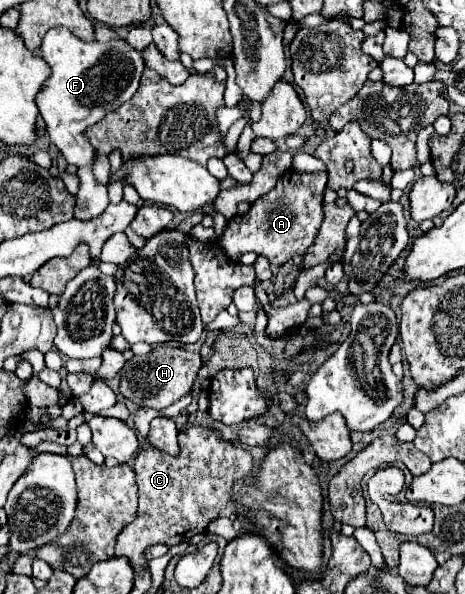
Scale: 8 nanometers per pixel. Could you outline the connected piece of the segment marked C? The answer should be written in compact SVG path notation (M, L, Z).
M189 425L187 429L183 429L179 433L179 447L181 447L181 455L179 457L171 457L167 453L161 453L157 449L145 449L137 455L135 459L135 475L137 475L137 487L139 487L139 511L133 523L129 523L117 537L115 543L115 555L117 557L127 557L131 561L131 567L135 569L135 573L143 575L147 569L147 559L145 559L145 551L157 543L165 543L165 541L181 541L185 537L185 533L195 531L197 525L201 527L201 531L207 529L209 521L213 521L215 517L221 515L221 511L231 505L233 501L233 485L239 479L247 479L253 473L255 461L253 455L243 449L239 443L233 443L229 439L225 439L219 431L215 429L205 429L199 425Z

